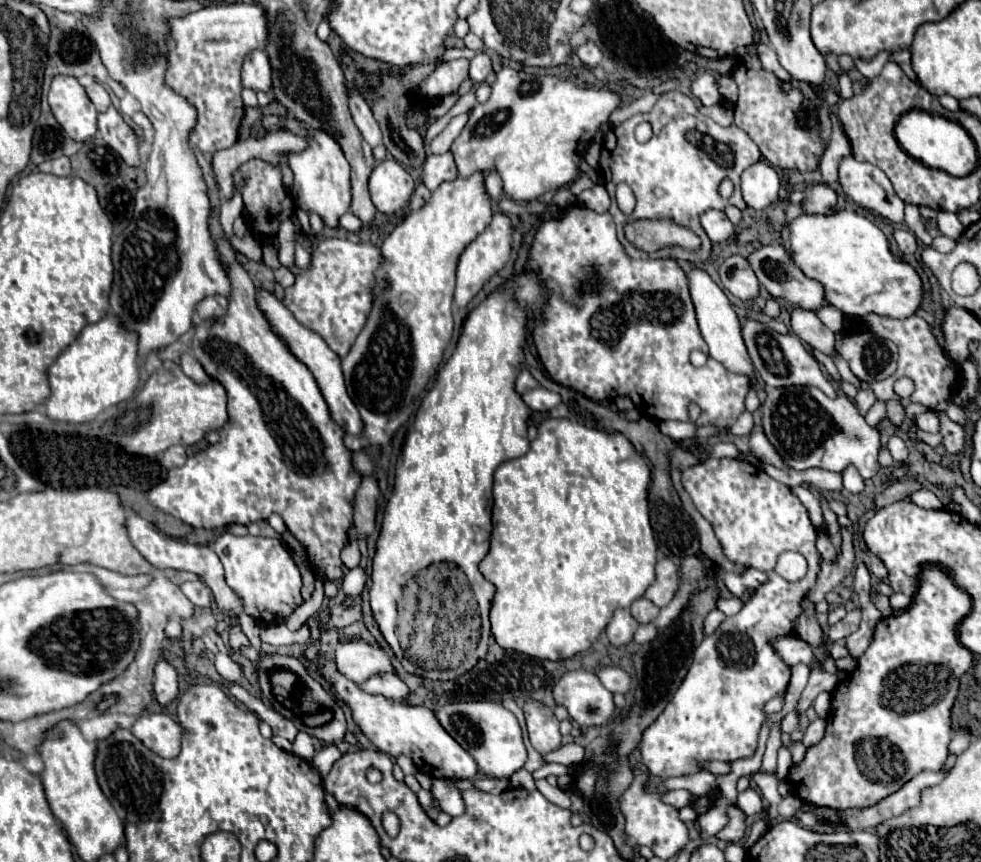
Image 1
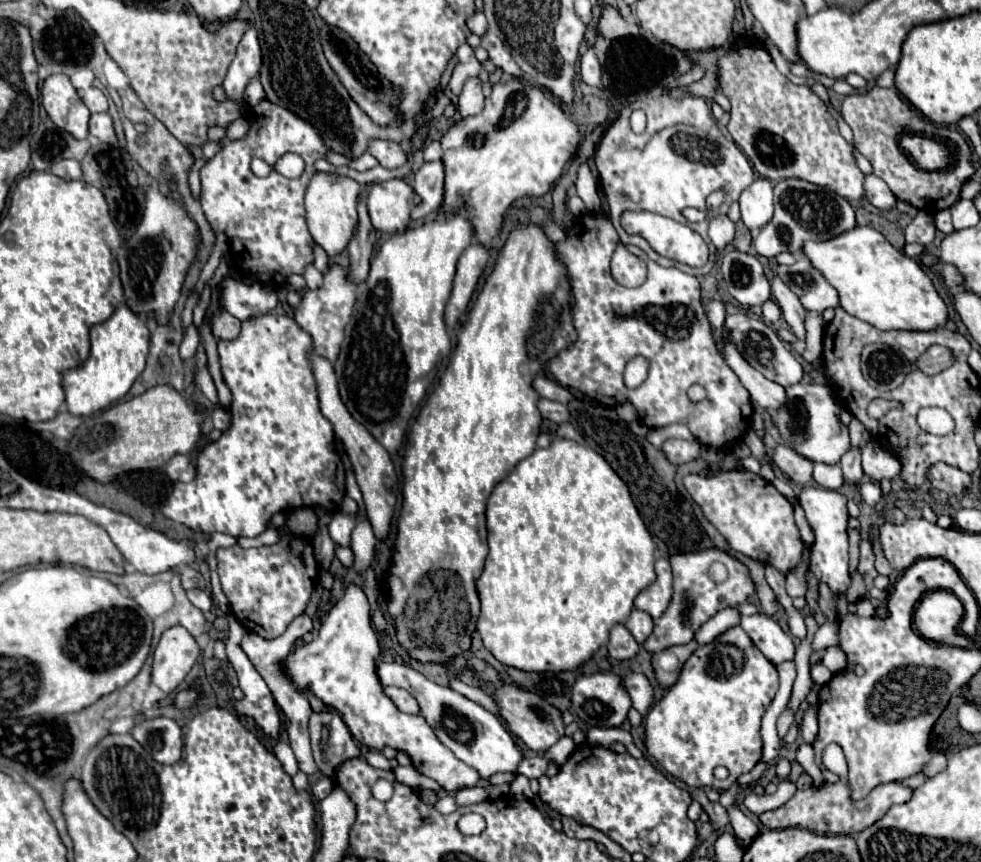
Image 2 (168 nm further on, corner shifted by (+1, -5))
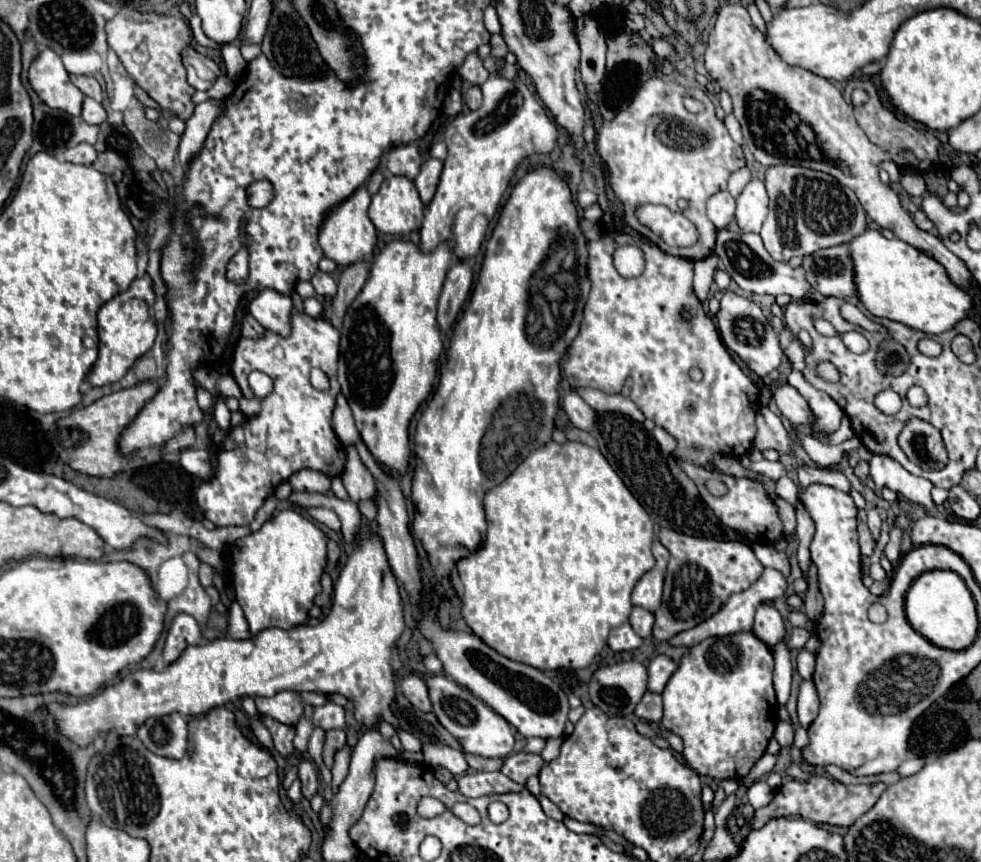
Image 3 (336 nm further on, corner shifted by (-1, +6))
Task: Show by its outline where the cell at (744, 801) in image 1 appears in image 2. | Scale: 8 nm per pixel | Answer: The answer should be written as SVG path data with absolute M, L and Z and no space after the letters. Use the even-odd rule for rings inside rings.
M840 780L836 784L824 784L820 788L810 786L806 790L796 790L796 794L786 804L782 804L776 810L768 810L768 812L760 814L758 818L766 828L772 828L772 830L802 826L802 828L808 828L816 834L848 834L848 836L852 836L852 834L866 830L868 826L872 826L880 818L884 818L884 814L890 810L890 806L908 802L912 798L912 792L914 792L912 788L898 784L898 782L880 784L864 800L852 802L846 780Z

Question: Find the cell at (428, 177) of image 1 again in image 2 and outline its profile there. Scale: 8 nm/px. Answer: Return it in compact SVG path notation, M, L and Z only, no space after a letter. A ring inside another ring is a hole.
M442 160L424 162L414 174L414 192L422 198L422 204L412 210L412 220L428 216L432 210L442 206L444 200L444 164Z

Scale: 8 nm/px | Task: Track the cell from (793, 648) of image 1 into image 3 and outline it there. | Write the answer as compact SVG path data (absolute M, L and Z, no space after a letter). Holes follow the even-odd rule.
M760 605L754 619L754 635L766 643L768 647L774 647L778 641L784 639L784 621L774 605Z

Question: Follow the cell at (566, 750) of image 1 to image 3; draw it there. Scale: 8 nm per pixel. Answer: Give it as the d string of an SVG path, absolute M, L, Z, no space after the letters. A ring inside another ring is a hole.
M512 753L504 759L502 773L510 777L516 783L526 783L532 775L538 775L542 767L542 757L540 755L530 755L530 753Z

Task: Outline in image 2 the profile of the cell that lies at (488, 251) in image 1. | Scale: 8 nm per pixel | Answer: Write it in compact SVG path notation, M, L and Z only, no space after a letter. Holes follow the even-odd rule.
M472 242L460 256L458 268L456 268L456 278L454 278L454 288L452 296L446 304L446 326L452 330L458 322L458 318L466 312L468 302L478 286L478 278L482 276L486 264L488 264L488 248L480 242Z

